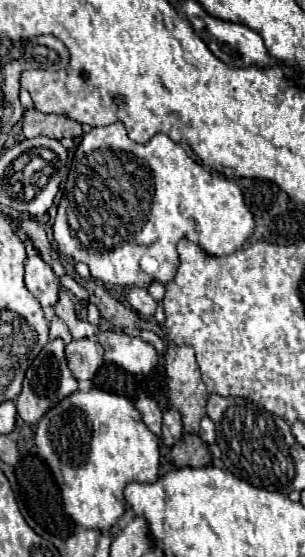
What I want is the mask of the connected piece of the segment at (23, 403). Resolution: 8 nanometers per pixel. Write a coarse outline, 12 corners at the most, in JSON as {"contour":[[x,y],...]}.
{"contour":[[50,340],[26,372],[16,400],[36,426],[78,390],[64,342]]}

